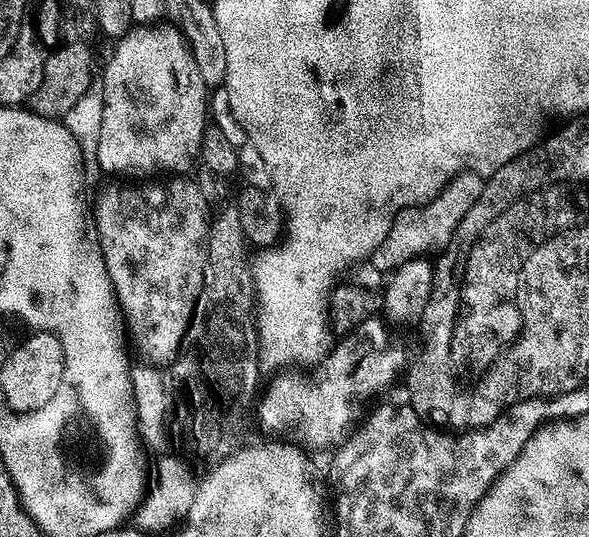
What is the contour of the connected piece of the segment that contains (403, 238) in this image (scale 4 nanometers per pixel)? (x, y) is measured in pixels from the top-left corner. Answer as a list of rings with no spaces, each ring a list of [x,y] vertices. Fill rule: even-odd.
[[[466,169],[450,178],[446,186],[428,203],[397,213],[392,227],[388,227],[388,233],[384,235],[384,241],[370,254],[369,264],[379,271],[393,271],[414,256],[429,254],[429,249],[445,250],[464,215],[468,215],[468,211],[472,211],[472,207],[481,199],[483,184],[484,178],[481,175]]]

